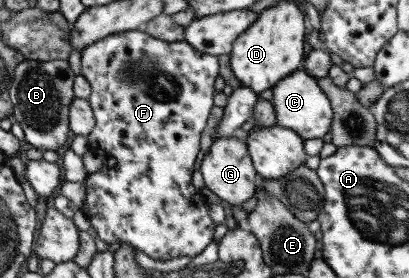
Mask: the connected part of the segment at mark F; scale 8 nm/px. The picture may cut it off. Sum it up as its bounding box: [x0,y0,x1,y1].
[79,28,218,260]

